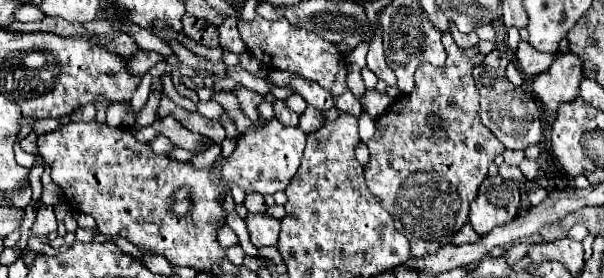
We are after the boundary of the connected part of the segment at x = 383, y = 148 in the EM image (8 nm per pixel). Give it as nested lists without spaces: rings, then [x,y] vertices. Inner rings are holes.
[[[446,33],[442,37],[448,59],[444,67],[434,67],[430,63],[420,63],[416,69],[416,85],[410,93],[402,93],[384,115],[376,119],[376,133],[368,141],[370,163],[364,169],[366,185],[380,201],[380,205],[394,217],[394,227],[410,241],[410,253],[414,259],[428,257],[436,253],[440,247],[452,243],[454,233],[468,223],[470,203],[478,195],[478,187],[488,175],[488,167],[496,155],[504,153],[504,145],[494,137],[494,133],[482,125],[478,117],[480,97],[474,87],[472,67],[482,63],[484,57],[476,47],[462,49],[454,43],[452,35]],[[436,113],[444,121],[442,131],[434,131],[428,127],[426,117]]]

